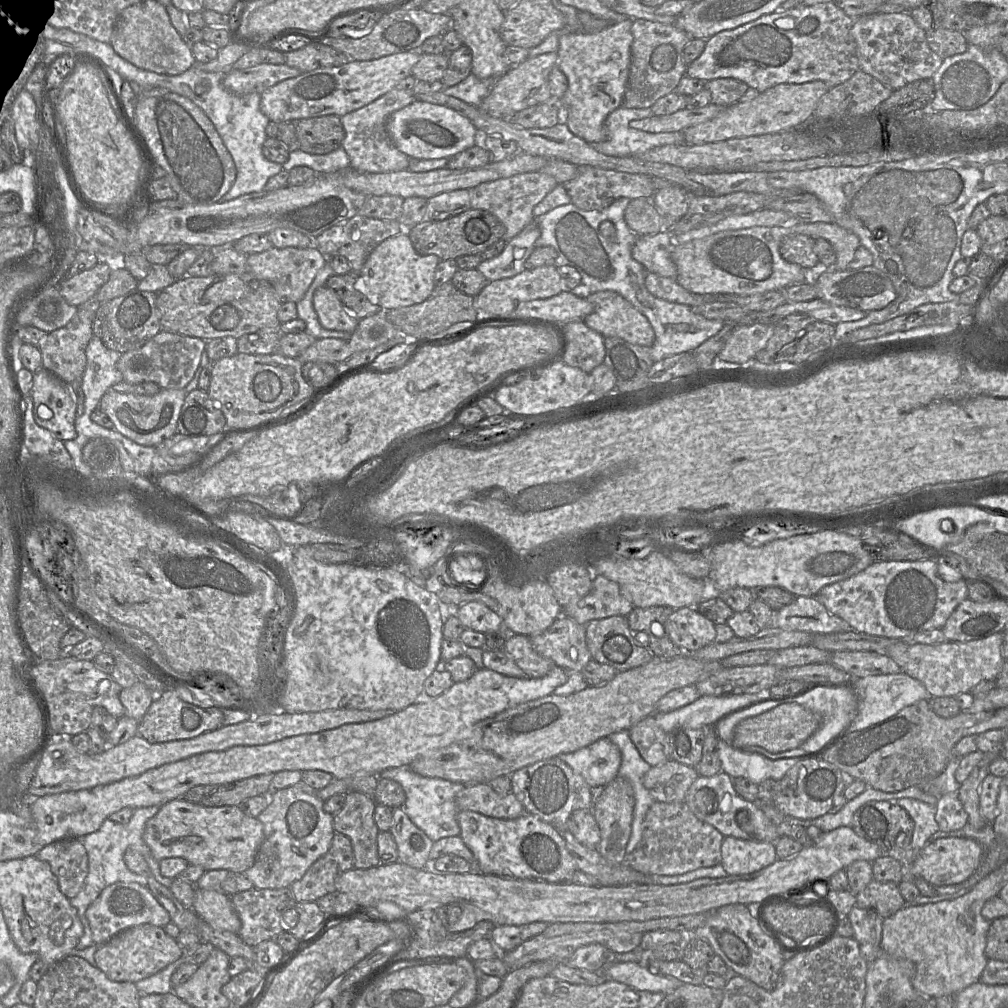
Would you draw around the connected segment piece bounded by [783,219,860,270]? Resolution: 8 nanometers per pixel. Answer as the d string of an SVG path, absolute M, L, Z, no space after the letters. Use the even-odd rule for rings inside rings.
M790 219L790 222L783 226L788 227L788 233L803 234L814 240L818 238L827 240L835 251L836 261L833 268L837 270L849 269L849 264L860 246L857 235L835 223L807 223Z

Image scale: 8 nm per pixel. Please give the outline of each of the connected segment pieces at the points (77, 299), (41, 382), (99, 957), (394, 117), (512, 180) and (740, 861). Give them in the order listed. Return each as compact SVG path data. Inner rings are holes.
M99 262L93 268L73 276L67 276L59 283L59 290L66 302L80 306L96 295L109 280L112 271L105 262Z
M44 368L33 373L33 386L30 392L33 403L33 417L35 422L61 441L73 440L75 430L76 402L69 393L69 385Z
M143 924L122 931L99 946L95 952L95 961L96 966L110 980L136 983L161 971L183 954L184 949L163 927Z
M421 100L394 112L387 121L386 130L396 148L410 159L450 159L481 144L479 132L468 118L448 107Z
M529 172L517 174L509 178L503 178L496 181L482 183L473 189L468 189L471 192L471 208L482 209L494 214L506 227L505 238L507 242L518 235L525 227L535 221L533 210L545 196L558 185L558 182L550 175L542 172Z
M724 837L721 863L729 876L760 871L777 860L775 843Z

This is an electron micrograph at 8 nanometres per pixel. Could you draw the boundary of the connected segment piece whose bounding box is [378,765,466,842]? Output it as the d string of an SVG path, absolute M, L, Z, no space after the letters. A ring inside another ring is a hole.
M409 765L383 770L379 778L386 778L398 782L405 792L405 803L401 807L411 822L421 829L433 842L441 838L459 836L460 827L457 822L459 812L455 798L466 785L447 781L440 778L421 776Z

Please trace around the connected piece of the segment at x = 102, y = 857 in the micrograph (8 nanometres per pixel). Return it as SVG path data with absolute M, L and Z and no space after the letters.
M157 805L136 808L133 811L131 819L126 824L117 823L107 818L96 832L77 838L87 851L88 875L84 881L83 888L77 896L75 896L76 899L70 899L71 905L77 909L78 917L84 928L83 935L73 951L78 951L78 949L82 950L94 945L90 924L86 918L86 911L106 887L116 882L129 882L138 883L141 886L148 888L147 879L144 876L131 872L126 866L124 862L124 853L127 848L134 848L144 857L152 874L160 884L167 887L170 886L172 879L163 877L160 872L159 861L156 860L151 852L151 849L143 840L143 833L147 821L151 819L159 811L159 809L160 806Z

